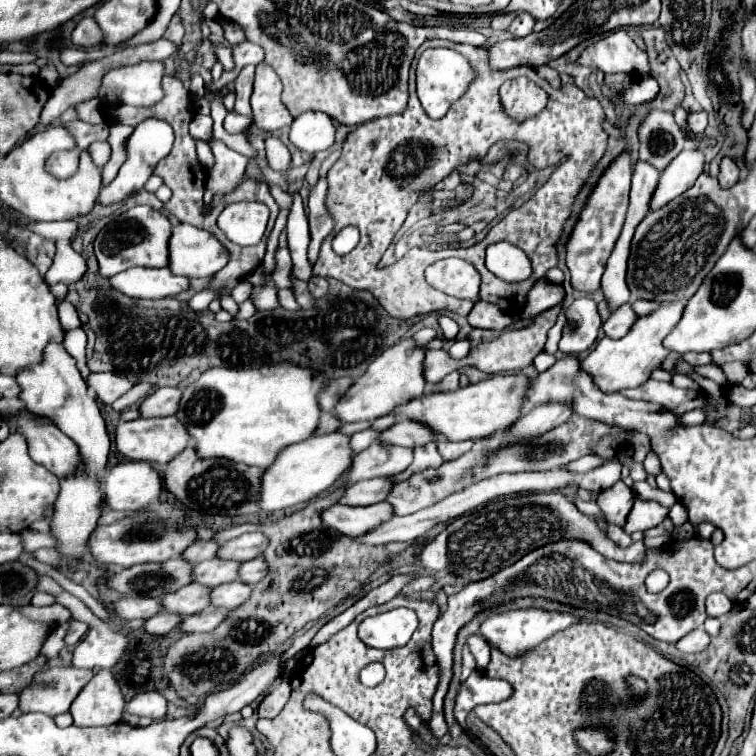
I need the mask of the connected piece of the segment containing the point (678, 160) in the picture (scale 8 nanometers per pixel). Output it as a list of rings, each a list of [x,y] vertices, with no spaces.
[[[683,149],[661,173],[655,193],[649,201],[649,211],[657,211],[665,207],[669,201],[685,193],[701,175],[703,171],[703,151],[697,149]]]

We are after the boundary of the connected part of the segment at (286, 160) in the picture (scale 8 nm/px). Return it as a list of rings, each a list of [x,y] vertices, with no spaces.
[[[267,137],[265,139],[265,149],[267,149],[267,159],[269,159],[269,165],[277,171],[287,171],[289,169],[289,163],[291,163],[291,155],[289,155],[289,149],[277,139],[277,137]]]

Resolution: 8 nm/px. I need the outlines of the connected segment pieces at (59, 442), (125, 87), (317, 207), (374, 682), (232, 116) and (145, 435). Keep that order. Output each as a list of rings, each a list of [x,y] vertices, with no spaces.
[[[21,415],[11,423],[25,433],[29,441],[29,455],[35,463],[49,469],[57,479],[67,479],[81,467],[81,453],[73,439],[69,439],[55,425],[37,425],[33,415]]]
[[[141,61],[137,65],[111,69],[99,89],[99,99],[103,105],[133,105],[151,107],[163,99],[161,79],[165,65],[159,61]]]
[[[319,179],[319,183],[311,189],[309,195],[309,211],[307,211],[307,219],[309,229],[311,229],[311,243],[309,243],[307,256],[309,263],[315,265],[317,255],[319,255],[319,247],[323,243],[323,239],[333,231],[335,221],[329,215],[329,209],[325,205],[325,195],[327,195],[327,179]]]
[[[372,662],[361,671],[361,683],[367,687],[377,686],[385,678],[386,671],[379,662]]]
[[[235,111],[227,113],[227,117],[223,121],[223,127],[227,133],[241,133],[249,125],[253,125],[253,115],[239,115]]]
[[[149,417],[149,419],[135,419],[127,423],[117,425],[117,449],[121,455],[125,455],[131,461],[149,461],[153,465],[167,465],[169,459],[179,455],[187,445],[191,437],[185,429],[185,425],[175,417]]]

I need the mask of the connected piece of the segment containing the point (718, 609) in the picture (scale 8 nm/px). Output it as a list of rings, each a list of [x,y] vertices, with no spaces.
[[[713,593],[707,597],[707,615],[709,617],[723,617],[733,609],[733,603],[723,593]]]

